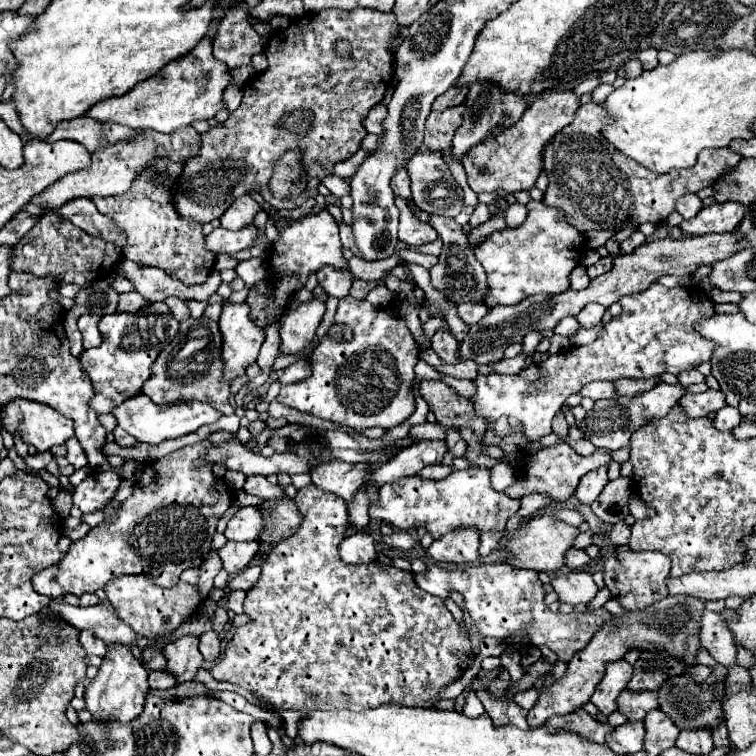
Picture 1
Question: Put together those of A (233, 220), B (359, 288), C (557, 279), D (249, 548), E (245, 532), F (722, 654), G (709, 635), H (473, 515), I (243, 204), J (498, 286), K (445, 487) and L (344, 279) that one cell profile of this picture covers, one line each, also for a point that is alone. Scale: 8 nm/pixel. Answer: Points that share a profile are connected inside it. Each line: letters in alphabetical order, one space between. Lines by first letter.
A I
B
C J
D
E
F G
H K
L

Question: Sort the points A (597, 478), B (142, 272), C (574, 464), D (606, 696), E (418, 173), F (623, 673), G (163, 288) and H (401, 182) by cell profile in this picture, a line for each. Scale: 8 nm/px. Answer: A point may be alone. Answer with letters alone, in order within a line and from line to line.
A
B G
C
D F
E
H

